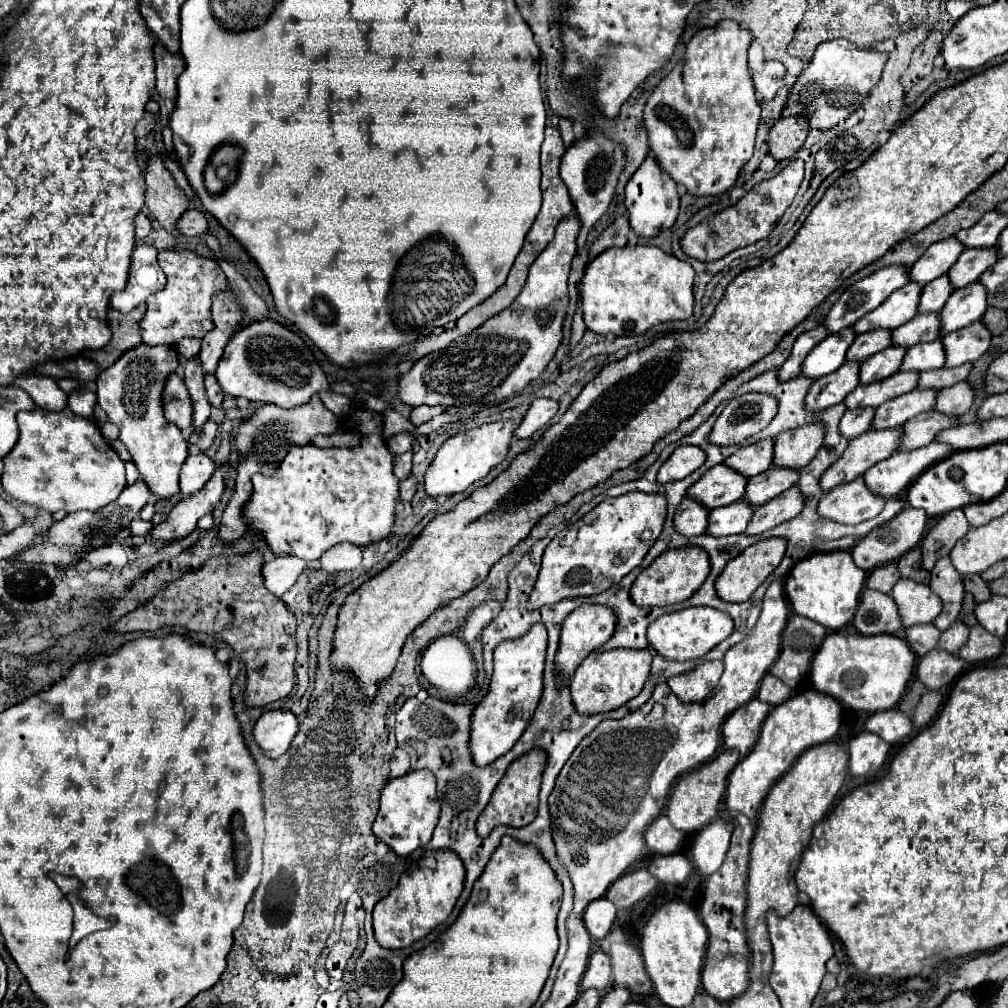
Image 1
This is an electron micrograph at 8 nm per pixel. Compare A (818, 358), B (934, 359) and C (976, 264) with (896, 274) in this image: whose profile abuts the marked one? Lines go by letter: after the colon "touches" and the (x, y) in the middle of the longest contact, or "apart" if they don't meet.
A: touches (839, 331)
B: apart
C: apart

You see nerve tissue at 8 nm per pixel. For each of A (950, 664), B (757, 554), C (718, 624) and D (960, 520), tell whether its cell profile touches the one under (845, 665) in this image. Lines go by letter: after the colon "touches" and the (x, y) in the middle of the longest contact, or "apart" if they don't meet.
A: touches (914, 668)
B: apart
C: apart
D: apart

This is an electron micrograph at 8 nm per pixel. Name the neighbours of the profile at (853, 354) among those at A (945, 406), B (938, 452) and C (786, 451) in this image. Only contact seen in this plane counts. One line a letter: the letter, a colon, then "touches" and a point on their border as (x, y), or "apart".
A: apart
B: apart
C: apart

